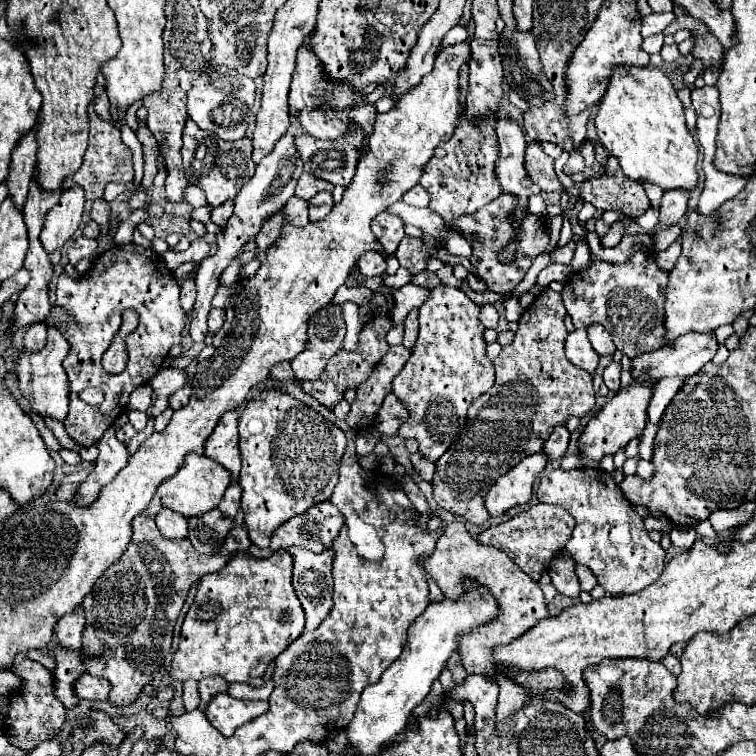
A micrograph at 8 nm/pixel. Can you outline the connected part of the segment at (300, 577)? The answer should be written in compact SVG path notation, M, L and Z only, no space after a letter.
M290 546L294 558L292 586L306 614L306 630L314 630L332 610L332 558L334 550L328 548L320 554Z

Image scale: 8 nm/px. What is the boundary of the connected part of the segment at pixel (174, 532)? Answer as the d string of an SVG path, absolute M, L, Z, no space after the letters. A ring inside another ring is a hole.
M162 508L154 520L166 538L184 538L188 534L188 520L184 514Z

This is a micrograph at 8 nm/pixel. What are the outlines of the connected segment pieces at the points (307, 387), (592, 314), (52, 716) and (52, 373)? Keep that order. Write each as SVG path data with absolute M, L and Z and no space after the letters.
M376 314L360 332L360 342L358 348L354 352L346 352L340 350L338 354L334 354L324 372L320 374L318 380L308 380L302 382L302 390L310 396L314 396L320 404L324 404L326 408L334 408L336 402L340 402L344 398L344 390L348 388L356 388L358 384L362 384L374 370L374 366L378 364L378 358L382 358L382 354L386 354L388 350L388 342L386 342L386 334L390 330L390 318L386 314Z
M636 252L624 264L608 264L596 256L590 256L590 266L576 272L564 286L562 300L576 328L588 328L590 324L602 324L616 344L616 348L628 356L654 352L668 346L664 328L664 300L668 286L668 272L656 266L652 252Z
M16 654L12 668L10 668L20 680L22 688L8 698L8 710L6 710L6 732L8 742L26 754L32 752L40 742L54 738L64 728L66 710L64 706L54 698L54 680L52 674L40 664L32 662L24 654Z
M48 326L48 342L40 352L34 354L26 354L26 350L20 350L18 354L18 362L16 362L16 376L18 376L18 384L20 390L24 394L24 398L30 402L32 410L36 410L40 416L52 416L60 422L64 422L66 418L66 410L68 410L68 402L70 402L70 384L68 384L68 376L62 368L62 360L66 358L66 354L70 352L70 344L68 340L62 336L62 332L56 326Z

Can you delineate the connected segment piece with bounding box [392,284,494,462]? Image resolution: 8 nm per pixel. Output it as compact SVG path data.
M436 286L430 294L430 298L420 306L420 332L416 346L412 348L412 356L408 358L406 366L400 370L400 374L392 382L392 392L406 404L410 410L410 418L400 426L400 436L412 436L420 444L420 452L430 462L436 462L448 446L458 436L458 430L462 430L466 422L468 406L488 392L494 384L494 366L486 356L486 340L484 340L484 326L478 320L480 306L476 306L460 288L450 286Z

